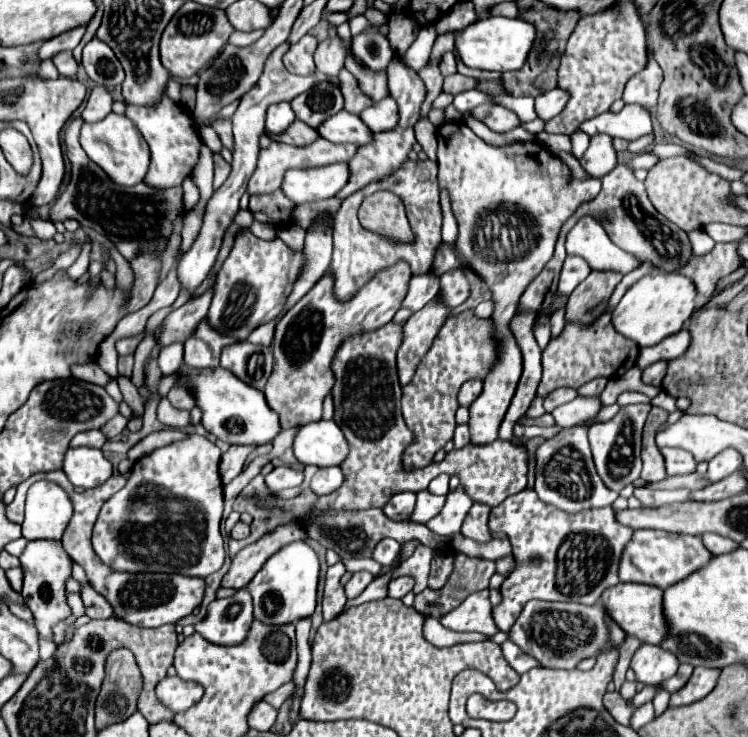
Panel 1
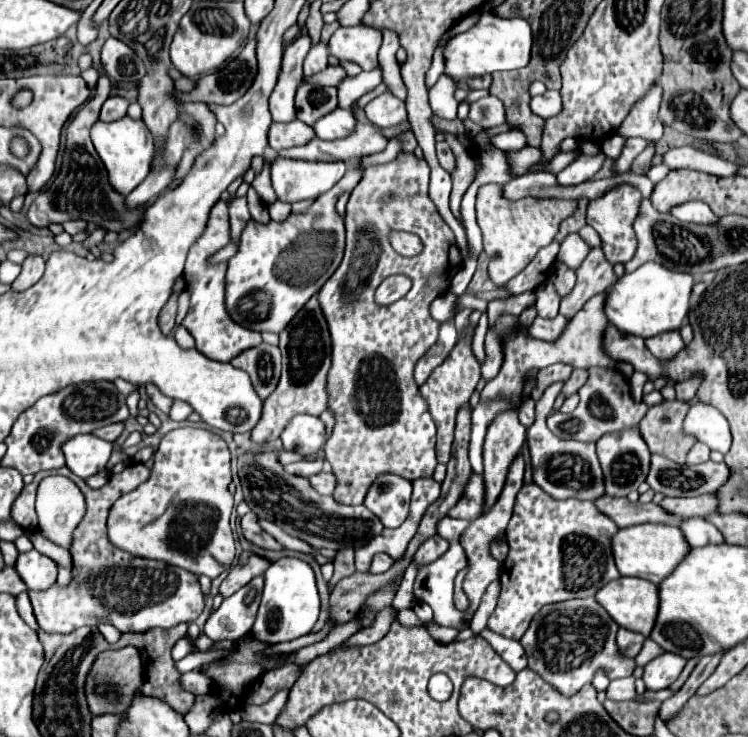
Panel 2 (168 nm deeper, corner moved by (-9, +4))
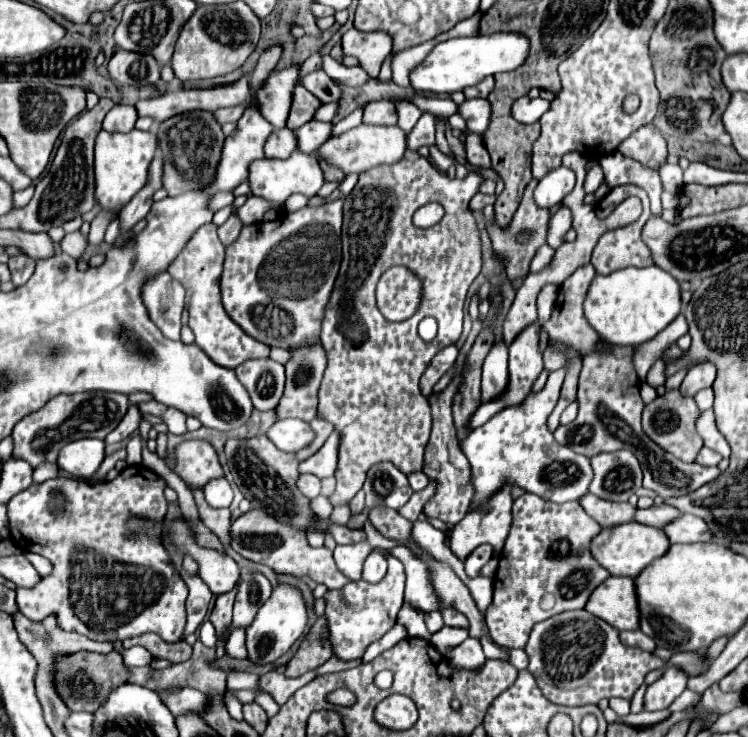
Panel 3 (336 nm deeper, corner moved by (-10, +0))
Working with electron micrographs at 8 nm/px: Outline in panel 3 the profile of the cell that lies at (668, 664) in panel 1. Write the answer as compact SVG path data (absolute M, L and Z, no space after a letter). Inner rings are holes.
M666 666L660 680L650 684L644 694L644 710L664 710L668 708L684 690L688 676L674 666Z

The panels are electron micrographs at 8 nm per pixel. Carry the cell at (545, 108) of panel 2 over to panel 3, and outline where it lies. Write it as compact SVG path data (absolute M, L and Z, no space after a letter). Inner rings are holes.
M522 96L520 100L516 100L512 104L512 118L522 122L522 124L534 124L540 120L540 116L550 108L550 102L542 100L542 98L528 98Z

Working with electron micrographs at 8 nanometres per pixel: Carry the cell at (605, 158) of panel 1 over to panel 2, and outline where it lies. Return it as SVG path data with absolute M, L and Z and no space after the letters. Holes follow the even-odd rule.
M597 152L595 156L579 156L575 162L571 162L557 174L557 180L561 186L573 186L591 180L601 170L605 160L607 156L603 152Z

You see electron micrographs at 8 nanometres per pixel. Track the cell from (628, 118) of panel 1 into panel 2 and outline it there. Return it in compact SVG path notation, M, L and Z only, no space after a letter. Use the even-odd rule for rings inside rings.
M647 142L647 148L635 158L635 162L631 166L631 172L635 172L635 174L647 174L649 164L651 164L651 158L655 154L655 148L653 146L655 146L653 142Z

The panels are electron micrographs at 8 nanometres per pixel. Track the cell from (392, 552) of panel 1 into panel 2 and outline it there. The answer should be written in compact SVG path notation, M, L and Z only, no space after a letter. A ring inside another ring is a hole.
M377 554L377 556L373 558L373 564L371 564L371 574L387 572L391 566L393 566L391 556L387 556L387 554Z

